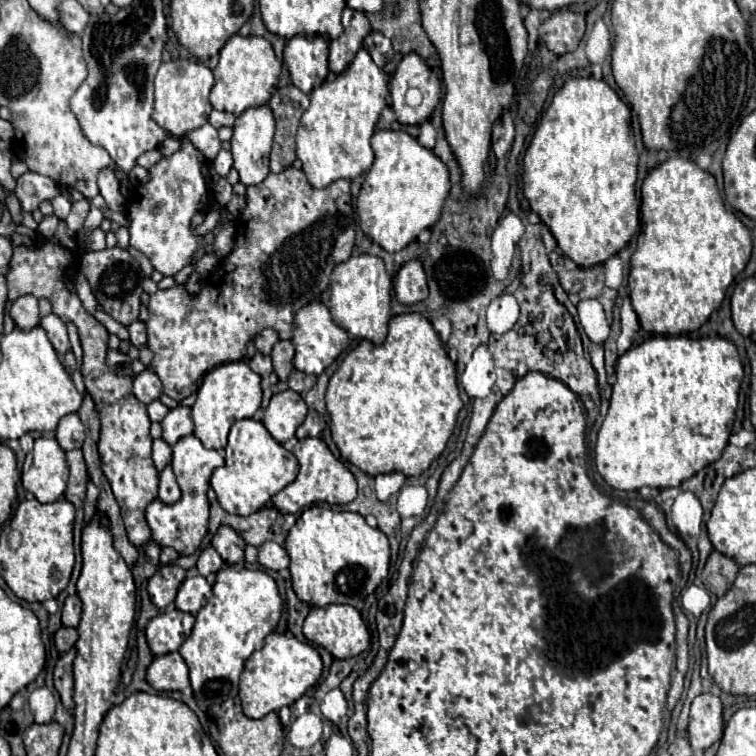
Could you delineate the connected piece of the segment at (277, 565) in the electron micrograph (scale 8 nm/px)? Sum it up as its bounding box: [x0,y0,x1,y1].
[259,541,289,571]

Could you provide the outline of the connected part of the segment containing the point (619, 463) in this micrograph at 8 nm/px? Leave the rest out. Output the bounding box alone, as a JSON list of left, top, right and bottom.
[595,337,743,491]

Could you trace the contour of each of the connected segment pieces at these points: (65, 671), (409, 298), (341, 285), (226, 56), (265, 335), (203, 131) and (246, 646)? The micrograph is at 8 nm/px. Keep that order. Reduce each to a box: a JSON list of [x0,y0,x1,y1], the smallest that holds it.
[[53,649,75,709],[395,259,429,305],[329,253,391,345],[209,35,282,115],[255,329,279,355],[185,123,221,161],[179,567,283,705]]

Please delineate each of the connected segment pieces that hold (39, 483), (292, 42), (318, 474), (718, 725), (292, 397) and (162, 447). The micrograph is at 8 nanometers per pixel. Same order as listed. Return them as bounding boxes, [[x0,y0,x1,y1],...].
[[23,435,69,503],[283,37,329,93],[273,437,357,513],[689,693,723,749],[263,389,307,443],[153,439,171,471]]

